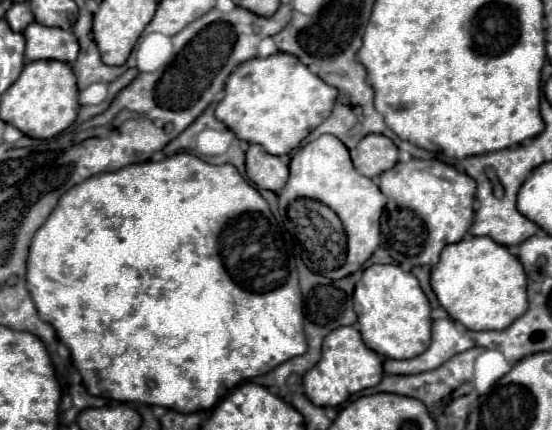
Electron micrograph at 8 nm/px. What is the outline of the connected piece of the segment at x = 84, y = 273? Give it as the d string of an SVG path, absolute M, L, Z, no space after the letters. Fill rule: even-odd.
M180 152L174 156L168 156L162 162L142 162L142 164L130 164L122 170L98 174L94 178L88 178L86 182L70 188L54 208L54 212L48 216L44 226L34 234L30 256L28 256L28 274L26 274L26 286L32 294L32 300L38 308L38 314L42 320L50 322L60 338L62 344L70 348L72 364L82 374L84 386L92 396L104 396L118 402L142 402L148 406L164 406L174 408L183 414L190 414L203 409L210 409L218 404L230 390L234 390L240 382L262 376L282 362L300 356L306 352L306 338L304 338L304 326L302 326L302 292L298 286L298 272L294 266L292 256L287 253L288 245L274 246L274 242L292 242L296 227L283 227L286 224L284 217L270 216L272 211L268 208L268 202L260 196L260 192L248 184L240 172L232 164L212 166L204 160L200 160L194 154ZM224 228L234 228L234 240L236 246L240 246L240 262L238 264L226 264L224 252L220 250L220 234L224 234Z

